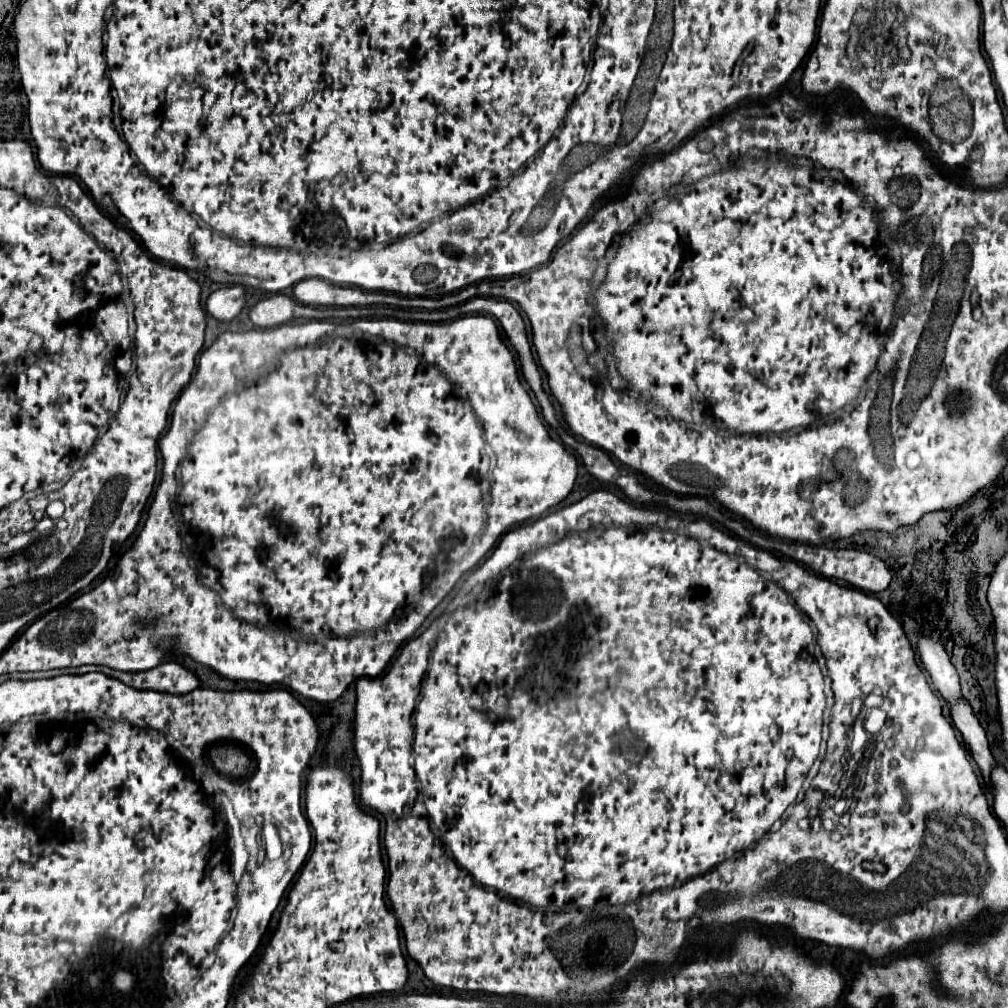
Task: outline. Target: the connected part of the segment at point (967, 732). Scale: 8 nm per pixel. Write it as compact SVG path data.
M965 699L951 707L951 717L953 717L957 729L963 735L965 747L969 749L971 757L975 759L975 763L979 765L979 769L983 773L985 787L991 789L991 771L995 767L995 759L993 759L993 755L989 751L989 743L987 743L983 727L975 719L975 715L973 715L973 711L971 711L971 707L969 707L969 703Z

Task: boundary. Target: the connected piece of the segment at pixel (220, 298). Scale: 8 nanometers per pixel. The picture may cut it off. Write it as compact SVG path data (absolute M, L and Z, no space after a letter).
M231 285L211 293L205 309L209 315L213 315L219 321L231 321L241 313L245 303L247 303L245 289L241 285Z

